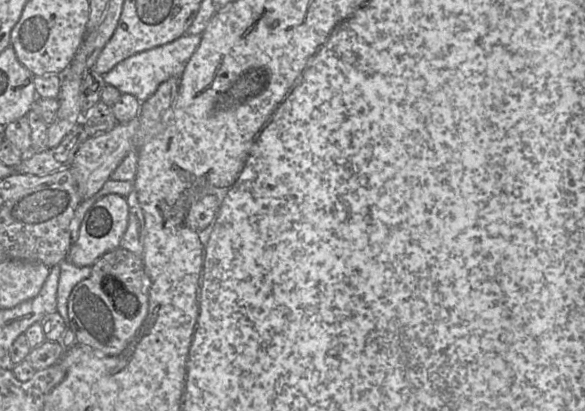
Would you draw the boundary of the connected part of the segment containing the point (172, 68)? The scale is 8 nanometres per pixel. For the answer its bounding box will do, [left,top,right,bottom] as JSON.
[101,34,202,102]

